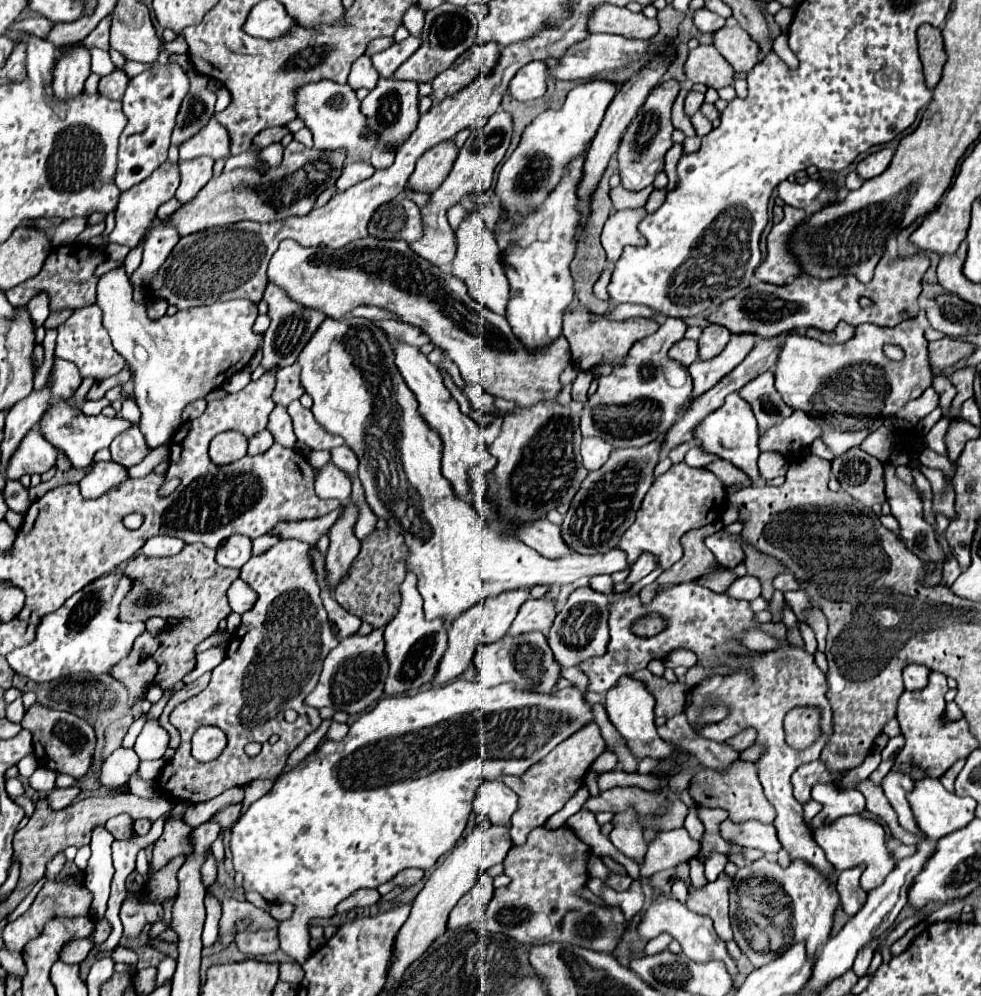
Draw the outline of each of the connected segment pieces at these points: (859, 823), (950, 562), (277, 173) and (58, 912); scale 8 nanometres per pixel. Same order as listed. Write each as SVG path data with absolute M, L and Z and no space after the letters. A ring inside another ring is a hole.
M847 815L827 827L813 829L813 835L815 835L815 841L819 843L819 847L825 851L829 863L833 863L835 869L851 869L861 863L867 865L865 875L861 879L861 887L865 891L879 887L883 883L883 879L889 875L889 871L895 869L895 859L893 859L891 851L887 849L885 829L873 819L863 819L861 815Z
M948 556L943 564L943 569L942 581L950 587L961 574L960 566L954 557Z
M291 141L285 147L285 155L283 155L283 163L277 169L269 169L267 173L259 173L255 169L235 169L229 173L221 173L217 177L213 177L201 191L199 195L187 203L181 205L169 219L167 223L171 227L177 229L179 237L183 235L191 235L195 231L203 231L203 229L211 229L211 227L221 227L221 225L231 225L243 219L249 221L259 221L259 223L269 223L269 221L277 221L277 219L285 219L289 215L307 215L313 209L313 203L317 199L317 195L321 191L327 189L327 185L331 187L337 177L341 175L345 163L345 155L341 151L319 151L319 149L307 149L303 147L299 141Z
M75 875L65 877L65 881L47 881L43 885L43 889L37 893L37 897L35 897L33 905L29 907L29 911L25 911L15 921L7 923L7 927L3 931L3 939L5 939L7 951L21 953L23 951L23 945L29 943L31 939L35 939L35 935L41 935L43 933L43 927L51 919L57 919L57 917L75 919L77 915L89 915L91 901L93 901L93 893L85 887L85 881L79 881L79 877L75 877Z

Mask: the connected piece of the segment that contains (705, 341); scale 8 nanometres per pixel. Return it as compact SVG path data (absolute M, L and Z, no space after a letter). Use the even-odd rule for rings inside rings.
M707 325L703 329L703 335L699 337L699 357L701 359L711 359L715 355L719 355L727 341L729 341L729 331L725 327L719 325Z

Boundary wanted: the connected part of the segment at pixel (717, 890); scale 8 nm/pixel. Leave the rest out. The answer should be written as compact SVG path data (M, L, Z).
M721 871L715 881L705 883L703 887L689 887L689 899L687 899L687 907L691 911L713 919L717 935L723 941L733 939L733 931L731 931L729 915L727 915L731 883L733 883L733 877Z

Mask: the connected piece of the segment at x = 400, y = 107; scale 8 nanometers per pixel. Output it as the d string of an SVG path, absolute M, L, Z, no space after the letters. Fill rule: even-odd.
M379 79L377 87L361 101L361 111L369 119L369 127L379 133L379 143L385 145L401 145L419 121L419 93L417 83L401 81L401 79Z

